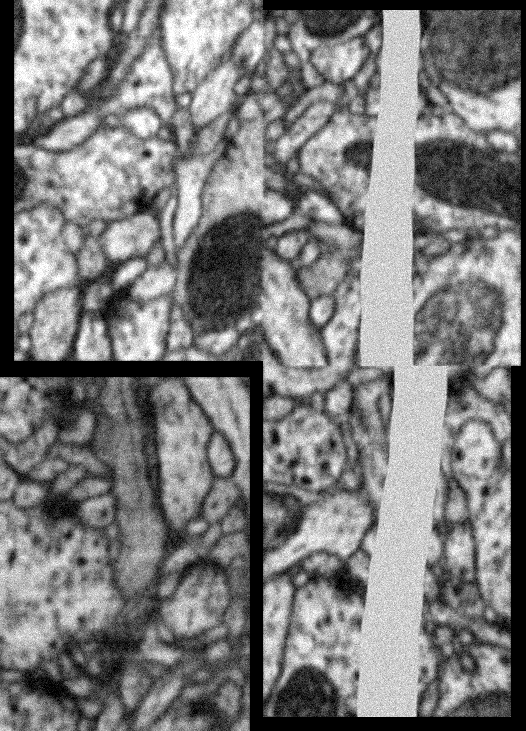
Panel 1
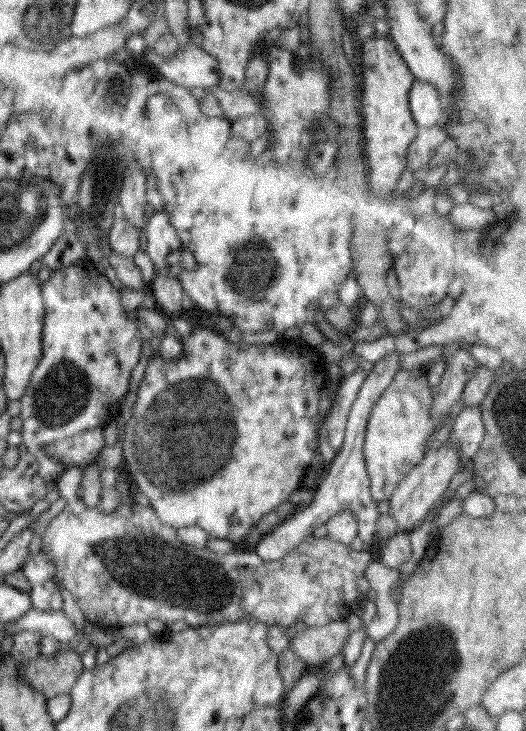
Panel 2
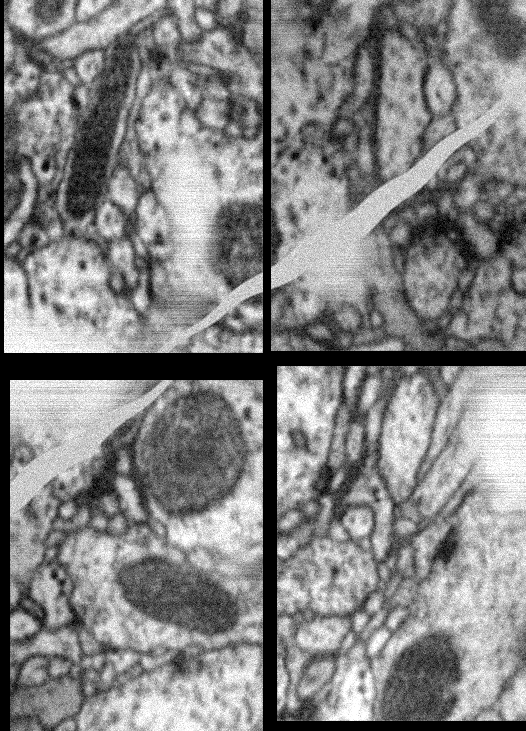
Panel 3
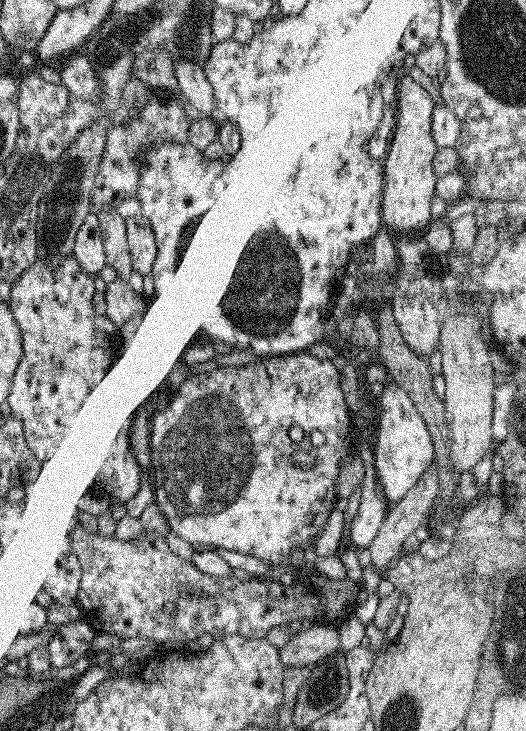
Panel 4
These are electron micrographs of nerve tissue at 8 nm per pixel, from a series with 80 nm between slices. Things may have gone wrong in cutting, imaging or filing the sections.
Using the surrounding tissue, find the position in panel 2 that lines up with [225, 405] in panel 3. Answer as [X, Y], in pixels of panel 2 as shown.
[221, 391]

